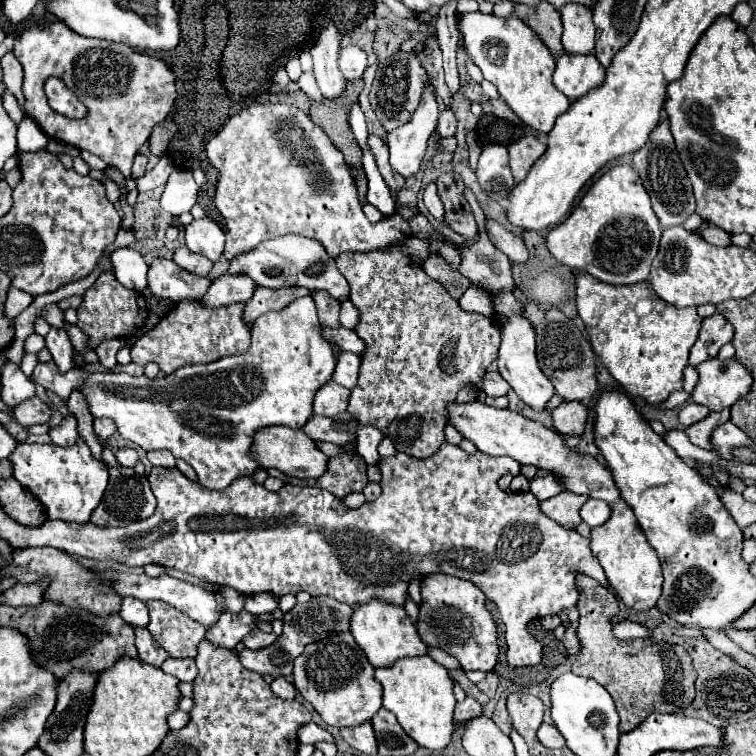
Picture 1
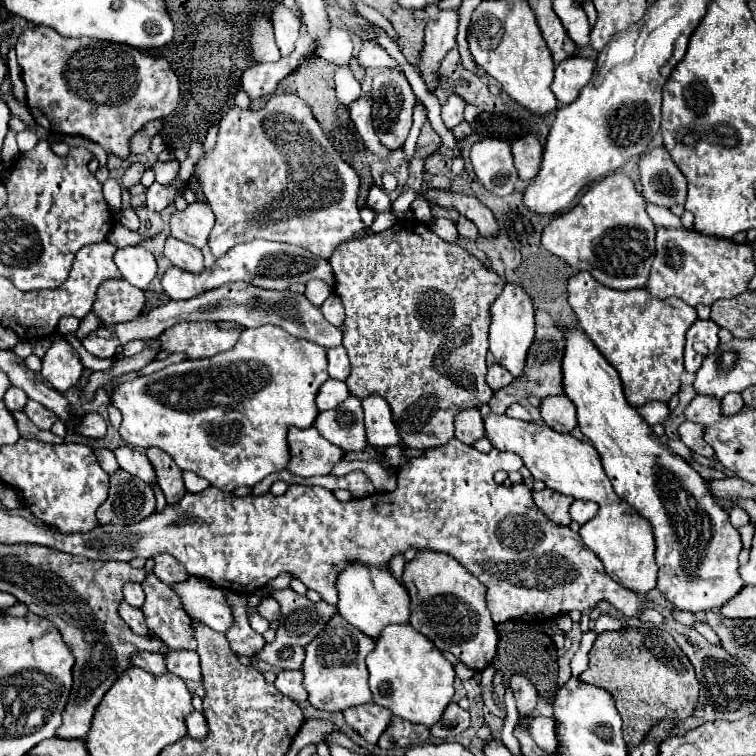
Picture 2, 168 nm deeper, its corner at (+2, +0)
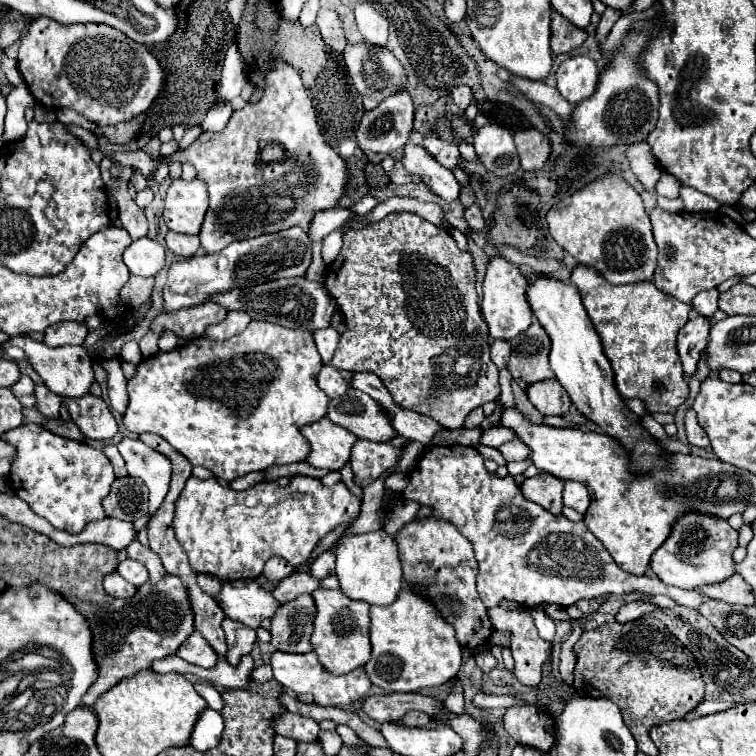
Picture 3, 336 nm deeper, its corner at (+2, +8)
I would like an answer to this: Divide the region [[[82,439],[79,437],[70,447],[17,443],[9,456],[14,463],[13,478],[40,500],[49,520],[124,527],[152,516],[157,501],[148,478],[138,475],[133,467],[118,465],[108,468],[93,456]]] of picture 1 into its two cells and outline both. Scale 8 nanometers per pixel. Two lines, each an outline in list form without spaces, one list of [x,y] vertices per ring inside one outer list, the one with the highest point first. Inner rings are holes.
[[[79,437],[70,447],[58,447],[51,443],[17,443],[9,456],[14,463],[13,478],[40,500],[49,520],[88,523],[106,490],[109,468],[93,456],[82,439]]]
[[[118,465],[108,469],[109,481],[99,506],[94,508],[89,522],[98,527],[124,527],[154,514],[157,501],[145,476],[138,475],[133,467]]]

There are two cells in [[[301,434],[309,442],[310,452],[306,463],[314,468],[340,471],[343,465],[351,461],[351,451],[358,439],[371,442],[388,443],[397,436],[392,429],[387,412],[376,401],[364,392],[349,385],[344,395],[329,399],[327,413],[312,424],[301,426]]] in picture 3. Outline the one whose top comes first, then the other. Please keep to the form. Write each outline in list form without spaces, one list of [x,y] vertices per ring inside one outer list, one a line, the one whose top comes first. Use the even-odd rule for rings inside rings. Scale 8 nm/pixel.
[[[352,385],[344,395],[329,399],[325,417],[361,440],[388,443],[397,436],[387,412],[368,394]]]
[[[327,417],[320,418],[317,422],[312,422],[312,424],[301,426],[301,434],[306,438],[310,446],[310,452],[305,462],[310,466],[314,466],[314,468],[331,471],[340,471],[346,462],[351,461],[352,447],[359,439],[352,432],[328,420]]]

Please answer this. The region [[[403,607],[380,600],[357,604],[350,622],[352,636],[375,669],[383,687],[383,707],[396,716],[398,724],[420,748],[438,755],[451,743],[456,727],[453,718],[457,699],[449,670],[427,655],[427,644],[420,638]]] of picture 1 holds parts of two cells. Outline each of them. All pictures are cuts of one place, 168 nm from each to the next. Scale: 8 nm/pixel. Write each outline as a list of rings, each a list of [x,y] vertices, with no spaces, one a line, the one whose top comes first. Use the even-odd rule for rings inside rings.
[[[380,600],[357,604],[350,622],[352,636],[374,669],[391,668],[397,660],[427,655],[427,644],[420,638],[403,607],[391,606]]]
[[[424,655],[397,660],[391,668],[375,669],[374,676],[383,687],[383,707],[396,716],[398,724],[415,744],[431,751],[432,755],[438,755],[449,746],[456,727],[453,715],[457,699],[454,697],[453,679],[447,668],[432,660],[430,656]]]

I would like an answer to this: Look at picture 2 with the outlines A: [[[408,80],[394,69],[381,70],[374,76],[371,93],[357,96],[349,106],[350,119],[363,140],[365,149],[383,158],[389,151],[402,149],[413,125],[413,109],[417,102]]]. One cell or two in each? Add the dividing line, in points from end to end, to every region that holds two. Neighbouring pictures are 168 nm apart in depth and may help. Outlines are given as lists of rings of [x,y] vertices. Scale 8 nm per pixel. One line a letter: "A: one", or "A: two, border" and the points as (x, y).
A: two, border (371, 93), (370, 119), (373, 130), (375, 136), (388, 151)

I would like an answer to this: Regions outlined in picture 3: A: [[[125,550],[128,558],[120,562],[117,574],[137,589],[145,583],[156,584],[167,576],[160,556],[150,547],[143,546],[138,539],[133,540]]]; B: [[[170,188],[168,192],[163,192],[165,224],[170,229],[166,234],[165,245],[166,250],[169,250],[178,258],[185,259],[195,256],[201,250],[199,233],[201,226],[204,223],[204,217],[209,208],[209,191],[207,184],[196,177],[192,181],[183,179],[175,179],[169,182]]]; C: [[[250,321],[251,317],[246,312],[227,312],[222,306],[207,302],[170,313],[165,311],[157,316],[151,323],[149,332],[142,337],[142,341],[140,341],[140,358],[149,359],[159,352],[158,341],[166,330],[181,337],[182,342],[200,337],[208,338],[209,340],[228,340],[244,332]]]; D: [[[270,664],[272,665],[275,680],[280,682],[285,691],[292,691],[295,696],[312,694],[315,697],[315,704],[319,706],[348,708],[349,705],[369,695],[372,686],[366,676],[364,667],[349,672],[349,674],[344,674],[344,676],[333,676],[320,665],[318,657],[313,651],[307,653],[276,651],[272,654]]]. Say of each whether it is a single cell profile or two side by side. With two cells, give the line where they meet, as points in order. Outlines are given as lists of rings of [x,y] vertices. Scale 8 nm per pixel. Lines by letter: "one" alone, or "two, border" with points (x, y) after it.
A: two, border (128, 558), (139, 561), (146, 568), (148, 574), (147, 582)
B: two, border (170, 230), (184, 233), (198, 235)
C: two, border (228, 312), (223, 319), (217, 323), (212, 323), (203, 332), (203, 336)
D: one

